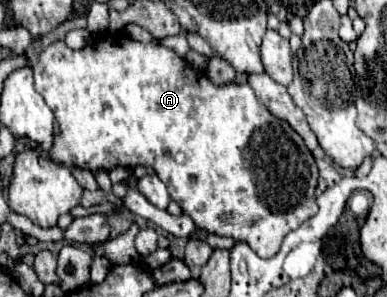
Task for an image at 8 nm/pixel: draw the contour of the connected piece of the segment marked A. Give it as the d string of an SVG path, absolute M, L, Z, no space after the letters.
M95 34L87 46L83 46L81 50L71 50L65 42L53 42L41 56L39 62L33 66L33 74L35 74L35 90L43 94L47 106L51 110L55 110L55 118L59 122L59 134L55 136L55 144L51 148L51 158L59 164L65 164L69 168L79 166L91 172L97 170L111 170L115 166L123 166L123 168L135 168L135 166L151 166L159 180L167 186L169 196L183 208L183 212L193 218L193 222L201 228L207 230L209 234L217 234L217 236L227 236L233 240L241 240L247 242L261 258L271 258L279 252L279 246L283 242L283 238L293 232L295 228L299 228L305 220L309 220L311 216L317 214L317 202L315 202L315 186L317 186L317 164L313 160L313 154L307 150L307 146L303 144L303 138L283 120L279 120L277 116L273 116L263 102L259 102L259 98L255 98L255 92L251 90L249 84L223 84L223 86L215 86L207 76L201 76L199 72L195 72L175 50L163 46L163 44L141 44L125 34Z

